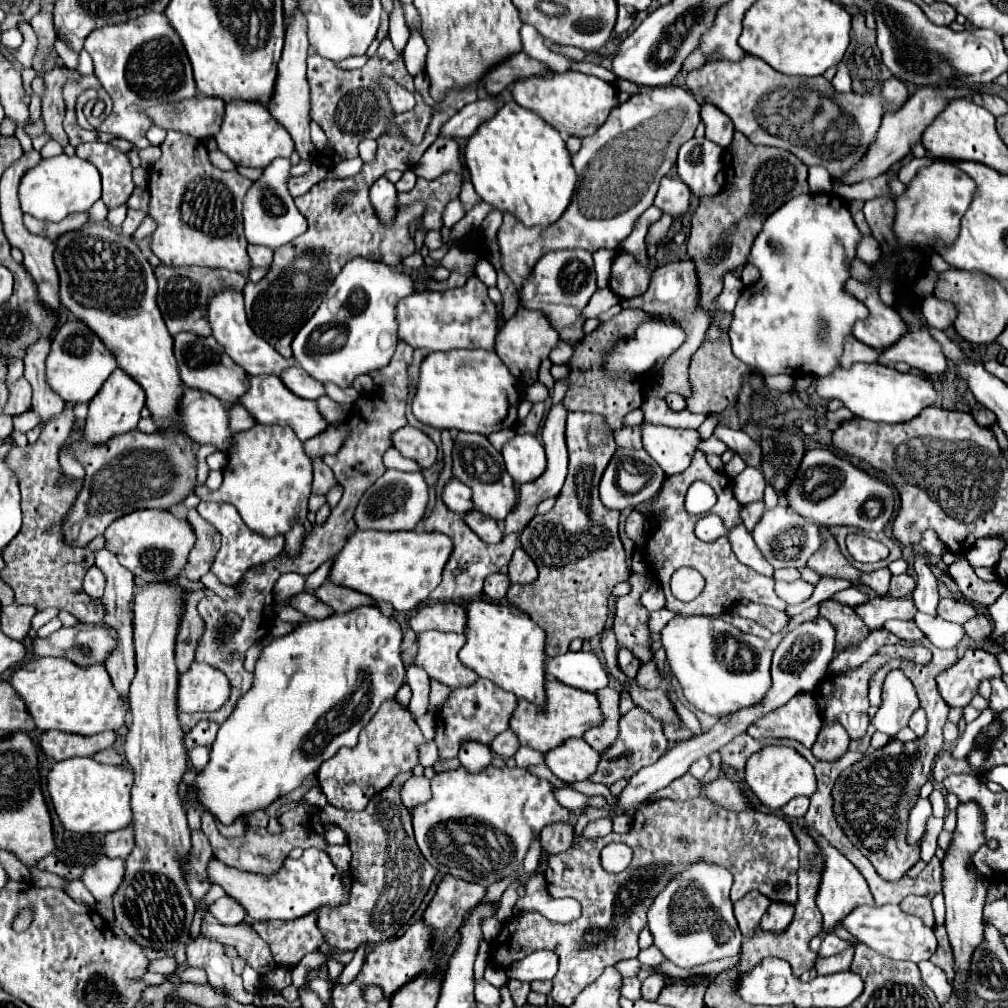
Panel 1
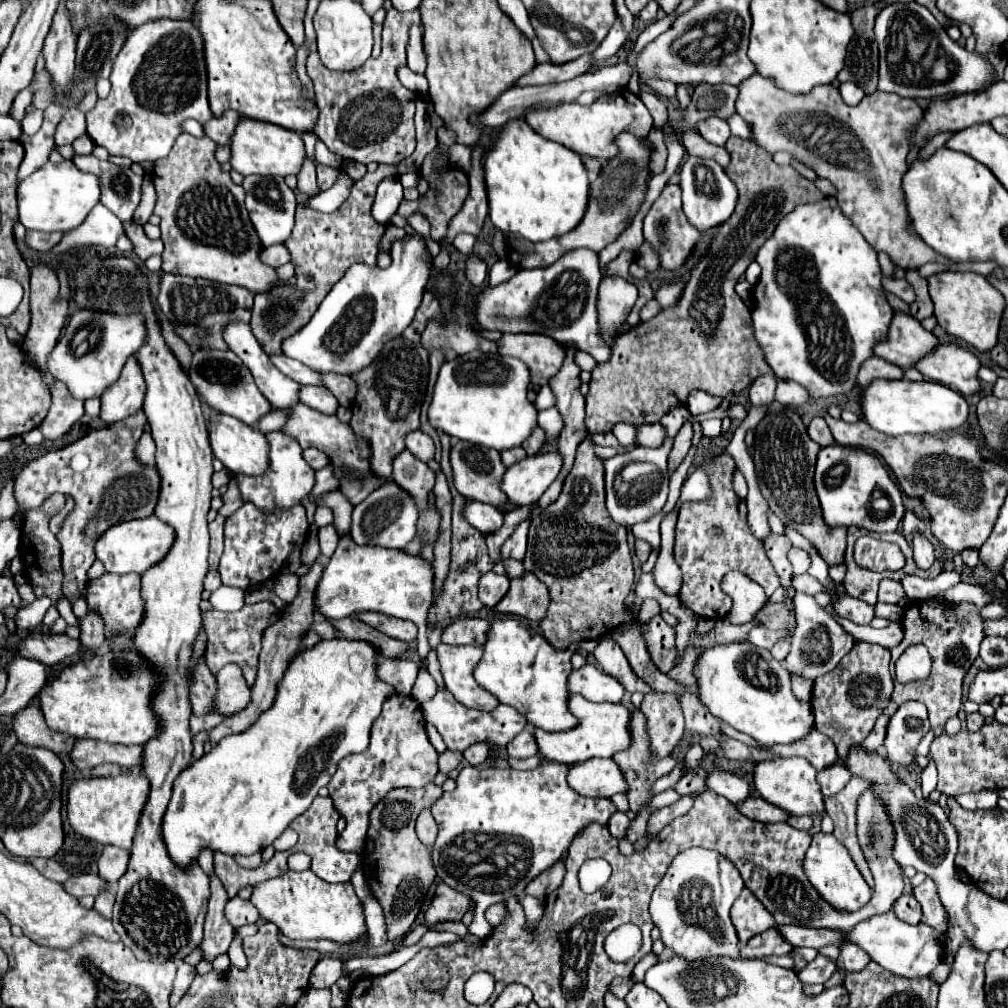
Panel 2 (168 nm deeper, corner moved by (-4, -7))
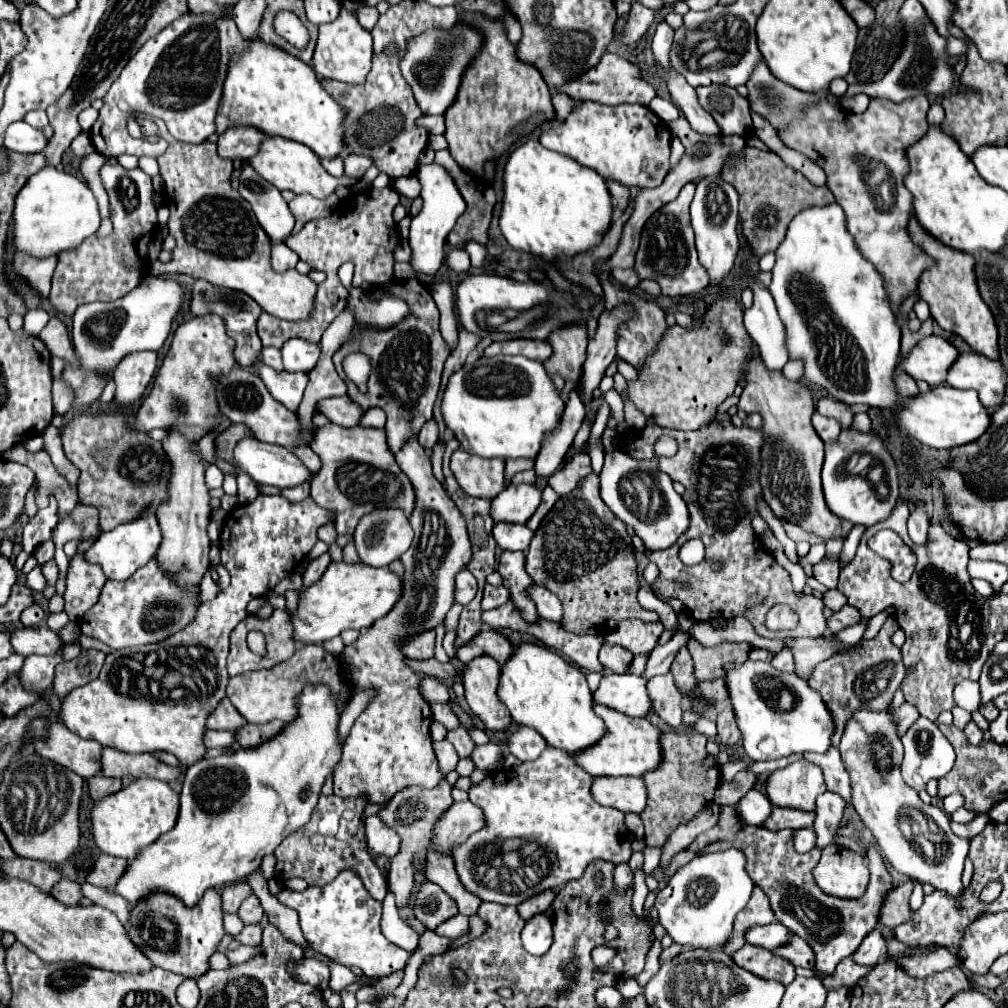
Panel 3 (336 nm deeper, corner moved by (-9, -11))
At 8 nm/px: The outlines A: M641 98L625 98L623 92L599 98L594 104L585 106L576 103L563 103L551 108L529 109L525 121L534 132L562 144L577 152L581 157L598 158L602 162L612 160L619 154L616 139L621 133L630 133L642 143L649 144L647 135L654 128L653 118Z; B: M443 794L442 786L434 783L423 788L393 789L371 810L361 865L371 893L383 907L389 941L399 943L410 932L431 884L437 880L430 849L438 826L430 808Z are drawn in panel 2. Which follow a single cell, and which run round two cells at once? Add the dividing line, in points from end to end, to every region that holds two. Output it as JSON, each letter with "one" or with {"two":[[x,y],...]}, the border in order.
{"A":"one","B":{"two":[[429,809],[424,809],[415,822],[415,833],[418,839],[429,849]]}}

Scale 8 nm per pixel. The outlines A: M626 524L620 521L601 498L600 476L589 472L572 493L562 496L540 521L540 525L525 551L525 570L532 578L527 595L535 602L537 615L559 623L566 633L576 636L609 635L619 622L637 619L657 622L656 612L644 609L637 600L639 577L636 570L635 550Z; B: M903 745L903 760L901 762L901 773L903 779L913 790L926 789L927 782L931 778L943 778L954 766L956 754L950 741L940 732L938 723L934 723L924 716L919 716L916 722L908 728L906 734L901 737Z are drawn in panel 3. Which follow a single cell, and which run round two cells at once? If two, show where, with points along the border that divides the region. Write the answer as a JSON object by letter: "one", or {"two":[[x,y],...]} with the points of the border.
{"A":{"two":[[533,583],[535,582],[549,589],[561,603],[562,616],[558,622]]},"B":"one"}

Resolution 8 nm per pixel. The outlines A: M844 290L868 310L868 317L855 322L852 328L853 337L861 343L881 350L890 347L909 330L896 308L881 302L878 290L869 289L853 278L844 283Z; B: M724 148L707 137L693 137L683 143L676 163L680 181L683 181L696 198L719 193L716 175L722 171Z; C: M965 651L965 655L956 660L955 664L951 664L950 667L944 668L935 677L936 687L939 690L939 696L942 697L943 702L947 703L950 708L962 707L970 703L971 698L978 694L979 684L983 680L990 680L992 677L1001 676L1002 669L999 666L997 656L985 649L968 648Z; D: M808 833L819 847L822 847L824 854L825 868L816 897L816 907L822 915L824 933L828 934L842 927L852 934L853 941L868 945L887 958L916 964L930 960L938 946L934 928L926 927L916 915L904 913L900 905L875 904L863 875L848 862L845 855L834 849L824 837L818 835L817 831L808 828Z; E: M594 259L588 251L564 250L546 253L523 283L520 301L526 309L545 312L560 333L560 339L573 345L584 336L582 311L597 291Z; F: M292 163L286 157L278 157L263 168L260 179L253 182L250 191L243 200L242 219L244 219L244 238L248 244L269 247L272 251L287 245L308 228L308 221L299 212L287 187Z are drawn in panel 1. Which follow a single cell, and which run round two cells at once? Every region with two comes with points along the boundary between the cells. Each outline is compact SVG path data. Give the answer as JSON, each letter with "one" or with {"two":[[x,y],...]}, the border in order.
{"A":"one","B":"one","C":"one","D":{"two":[[876,904],[856,907],[839,924],[840,926]]},"E":"one","F":"one"}

